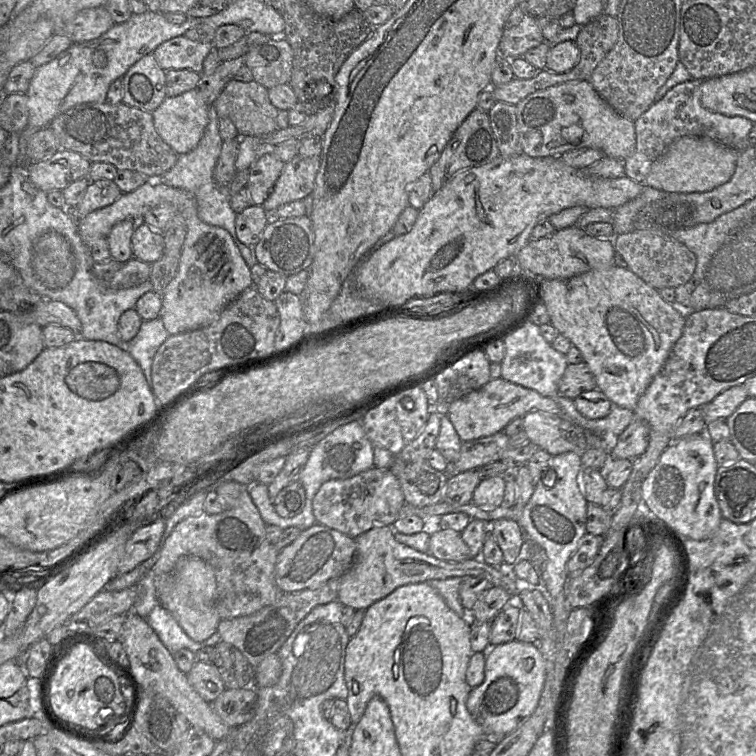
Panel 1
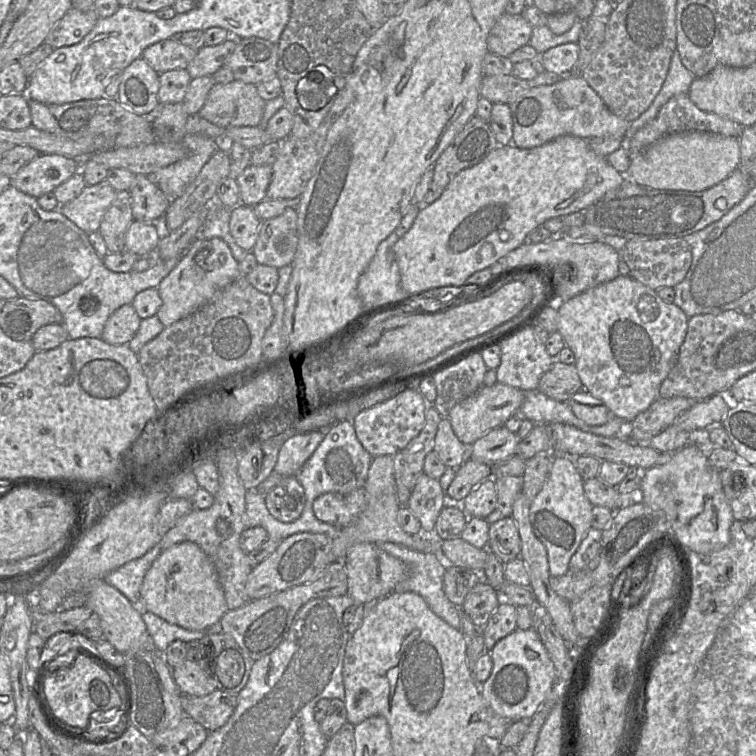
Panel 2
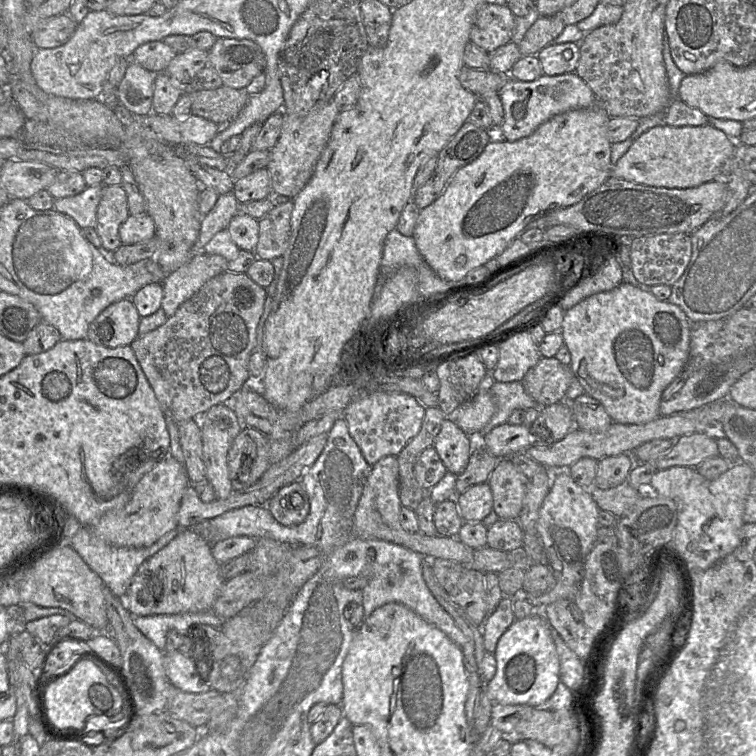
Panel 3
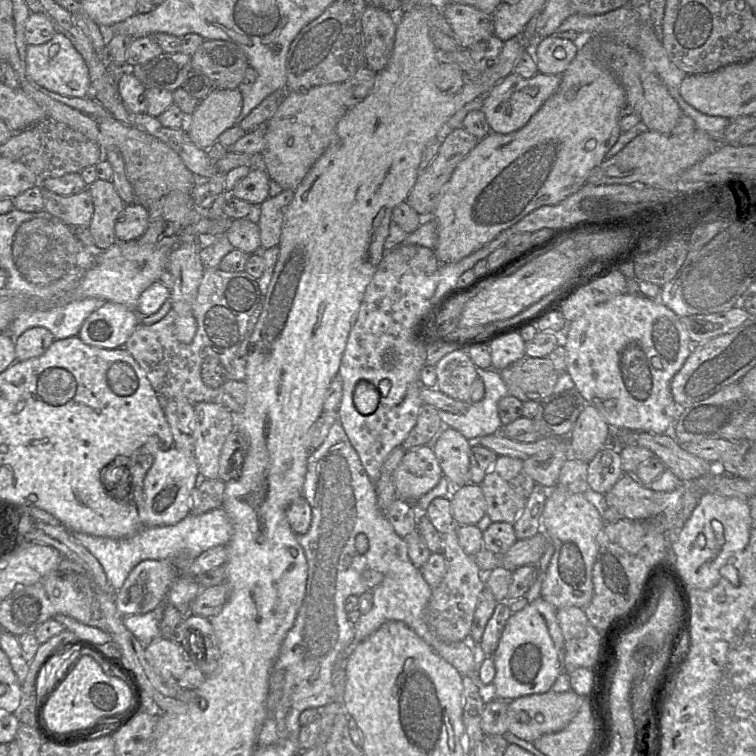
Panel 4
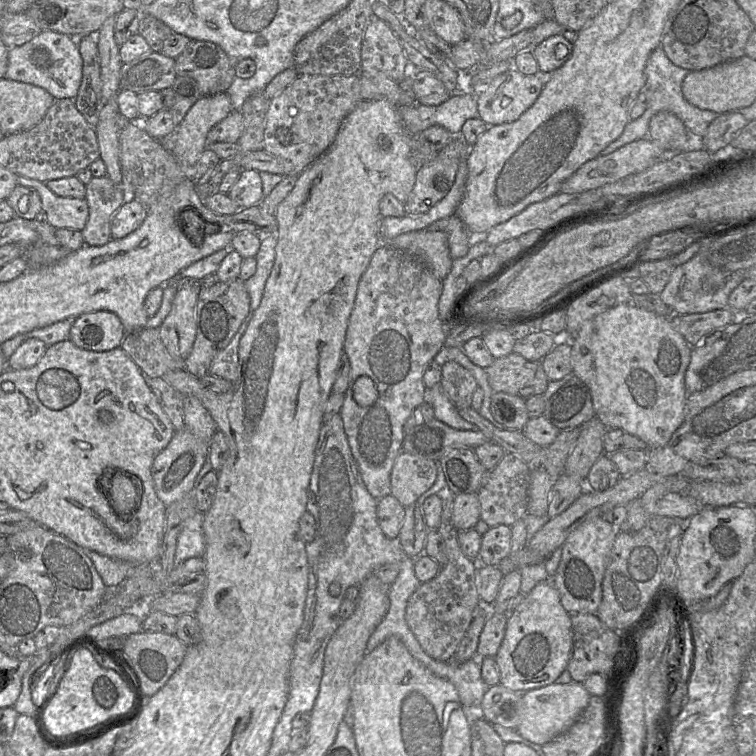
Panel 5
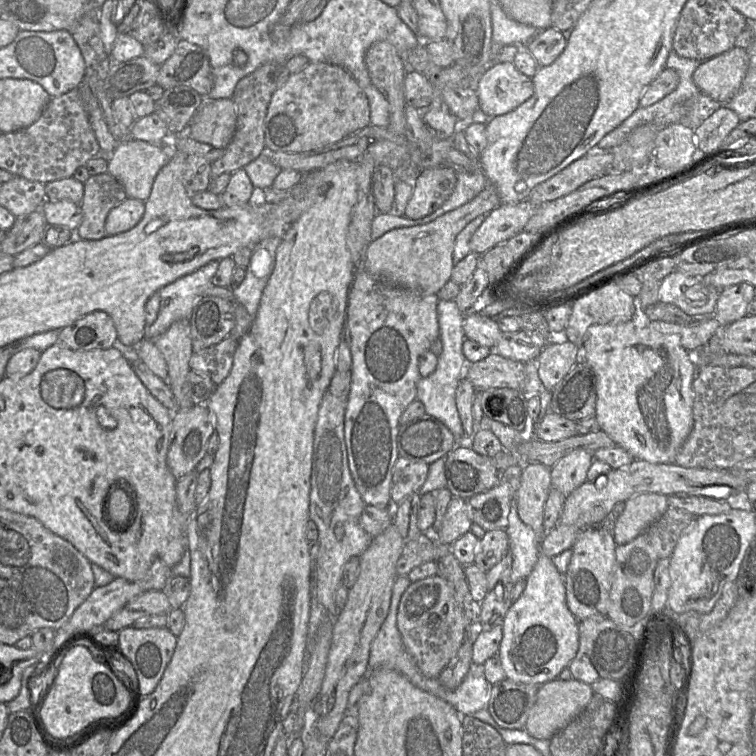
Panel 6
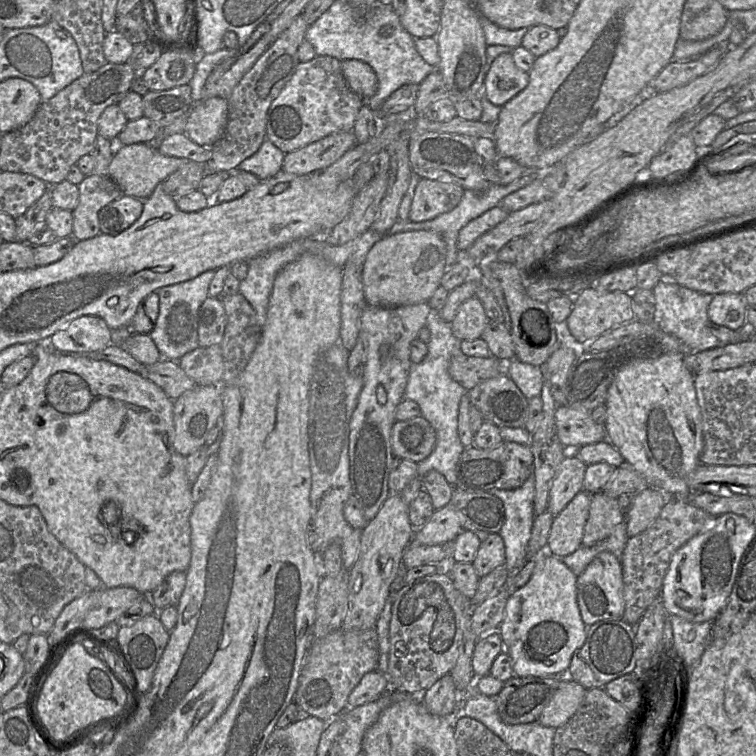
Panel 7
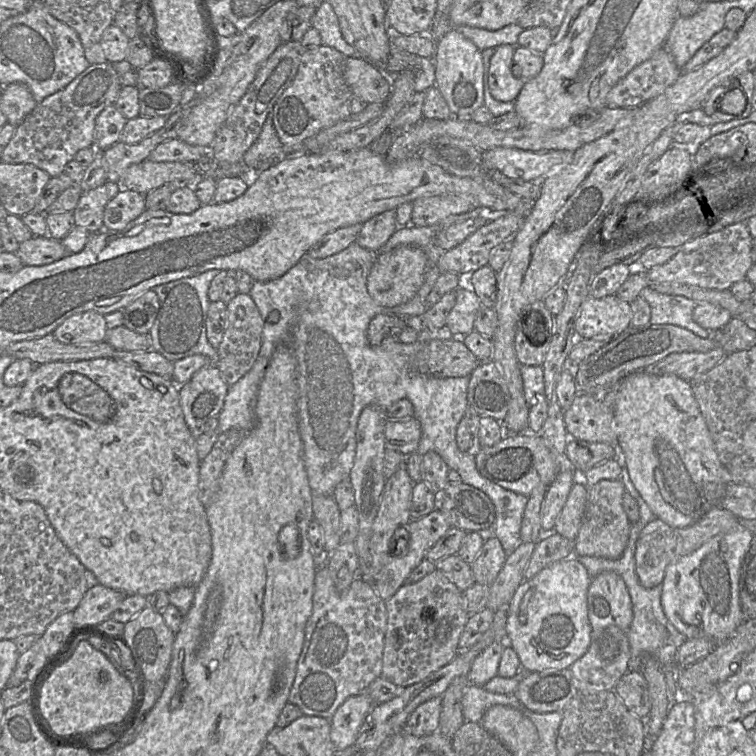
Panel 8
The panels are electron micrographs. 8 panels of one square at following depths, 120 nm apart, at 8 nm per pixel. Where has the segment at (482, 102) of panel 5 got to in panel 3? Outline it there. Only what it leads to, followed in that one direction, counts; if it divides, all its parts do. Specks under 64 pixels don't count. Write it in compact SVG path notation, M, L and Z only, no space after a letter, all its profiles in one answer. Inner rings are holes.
M576 73L548 76L542 74L534 81L508 78L498 91L504 110L504 121L500 127L501 138L517 141L531 135L542 123L555 115L590 108L598 102L591 88Z

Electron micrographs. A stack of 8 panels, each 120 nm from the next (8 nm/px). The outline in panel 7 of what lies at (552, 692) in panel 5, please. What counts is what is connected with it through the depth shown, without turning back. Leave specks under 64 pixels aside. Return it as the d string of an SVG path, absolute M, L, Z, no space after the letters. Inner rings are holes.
M565 676L537 721L555 729L565 724L576 713L586 691L579 683Z

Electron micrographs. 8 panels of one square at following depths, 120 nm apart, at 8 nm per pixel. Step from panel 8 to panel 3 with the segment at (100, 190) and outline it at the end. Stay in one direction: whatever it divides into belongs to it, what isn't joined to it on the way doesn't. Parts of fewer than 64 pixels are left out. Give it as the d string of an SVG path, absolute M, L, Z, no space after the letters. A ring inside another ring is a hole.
M104 185L97 209L96 232L101 239L101 249L107 255L122 245L119 228L129 215L127 195L122 186Z

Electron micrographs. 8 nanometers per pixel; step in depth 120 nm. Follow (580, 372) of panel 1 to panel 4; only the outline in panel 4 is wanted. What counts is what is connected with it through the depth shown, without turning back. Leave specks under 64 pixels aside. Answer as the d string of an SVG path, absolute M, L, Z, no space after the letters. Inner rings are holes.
M524 355L500 372L509 394L522 402L537 401L554 393L559 374L548 358Z

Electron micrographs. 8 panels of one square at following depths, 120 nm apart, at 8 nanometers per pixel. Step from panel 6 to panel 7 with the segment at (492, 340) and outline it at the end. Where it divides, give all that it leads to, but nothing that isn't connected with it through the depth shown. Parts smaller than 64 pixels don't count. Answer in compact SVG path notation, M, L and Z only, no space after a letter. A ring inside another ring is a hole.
M473 296L464 301L451 322L453 334L460 340L481 338L490 322L482 302Z

